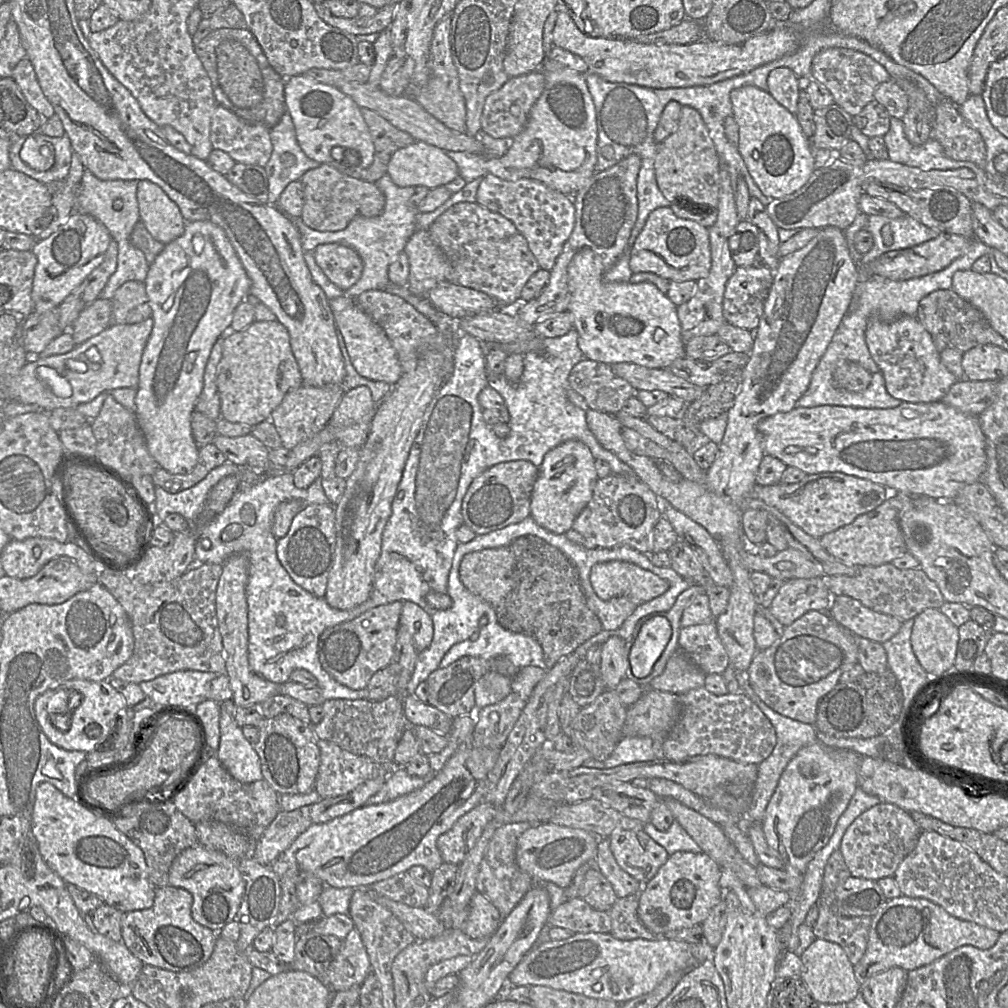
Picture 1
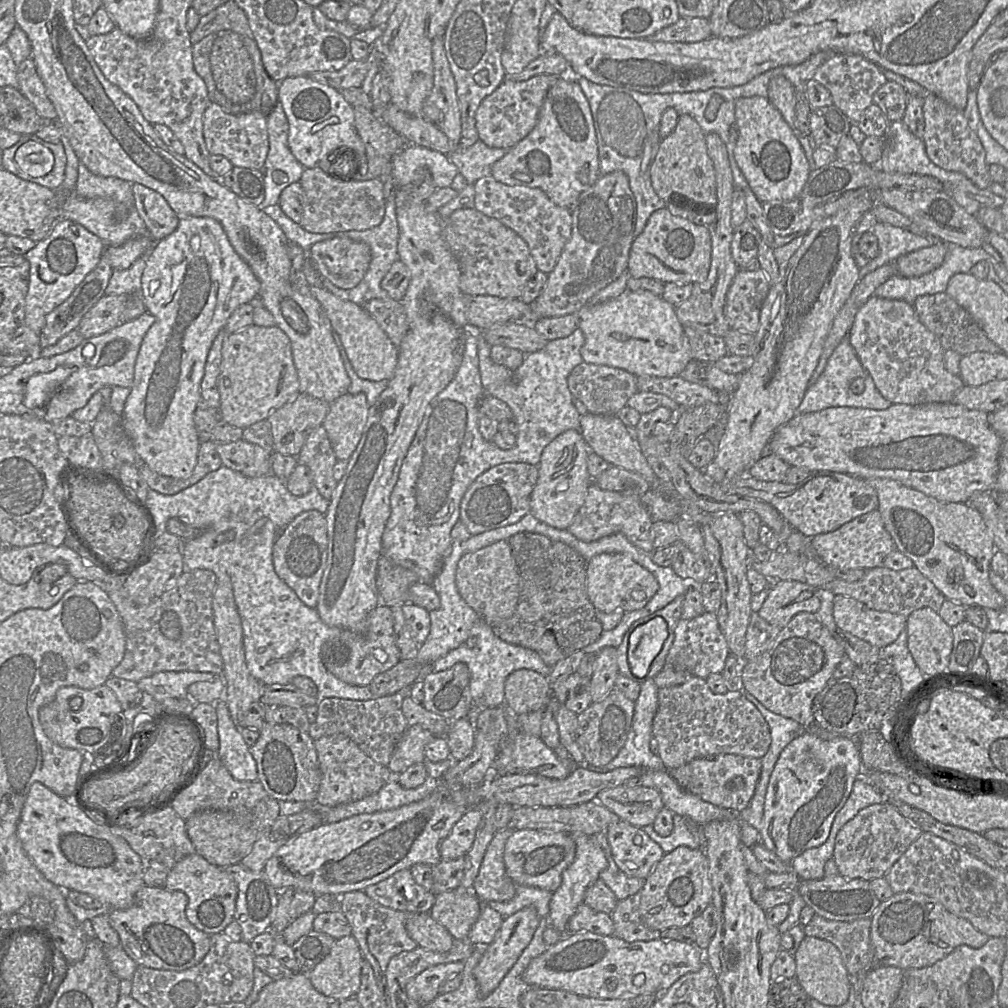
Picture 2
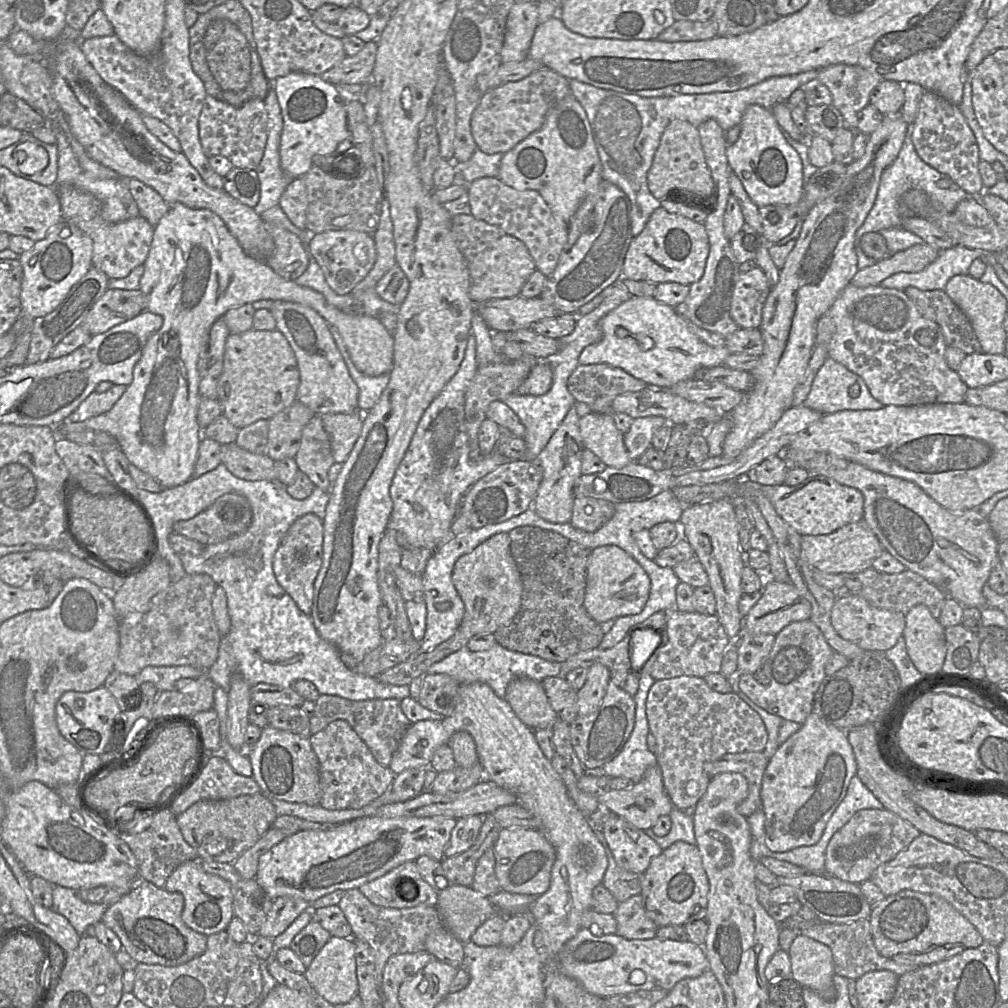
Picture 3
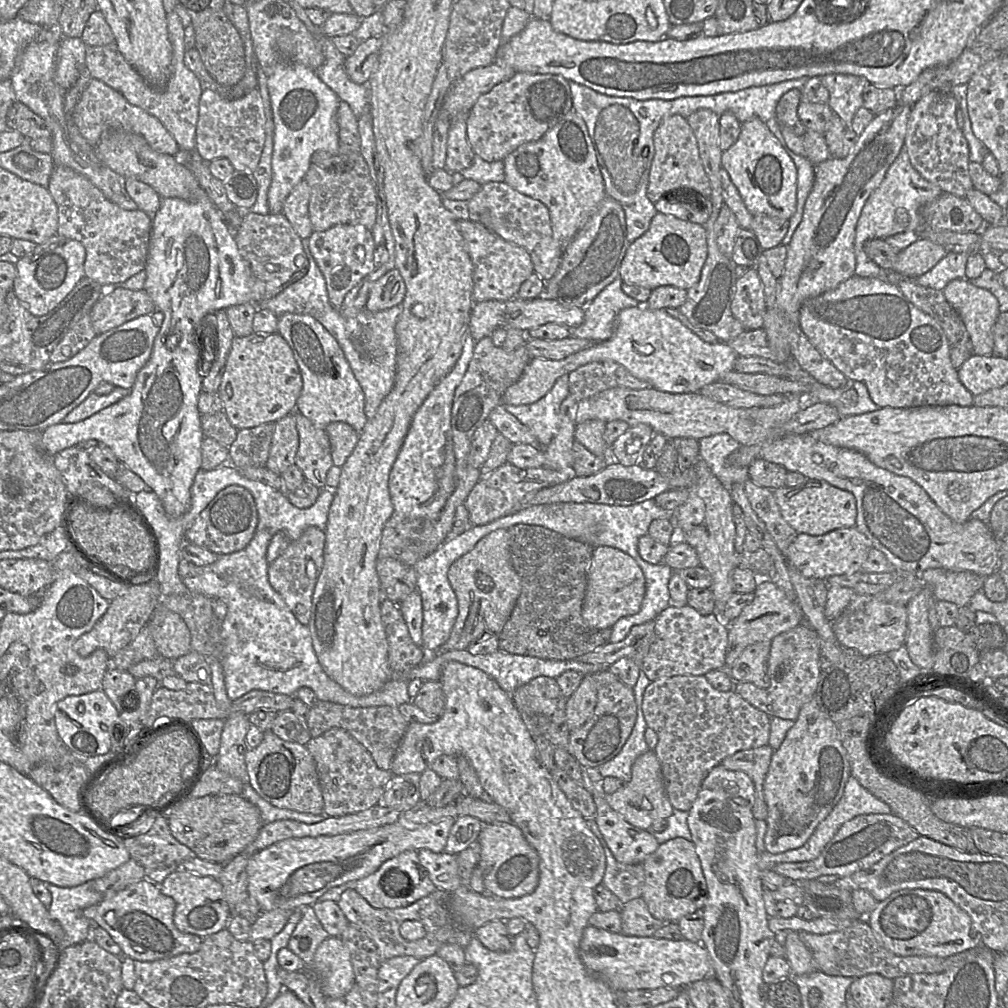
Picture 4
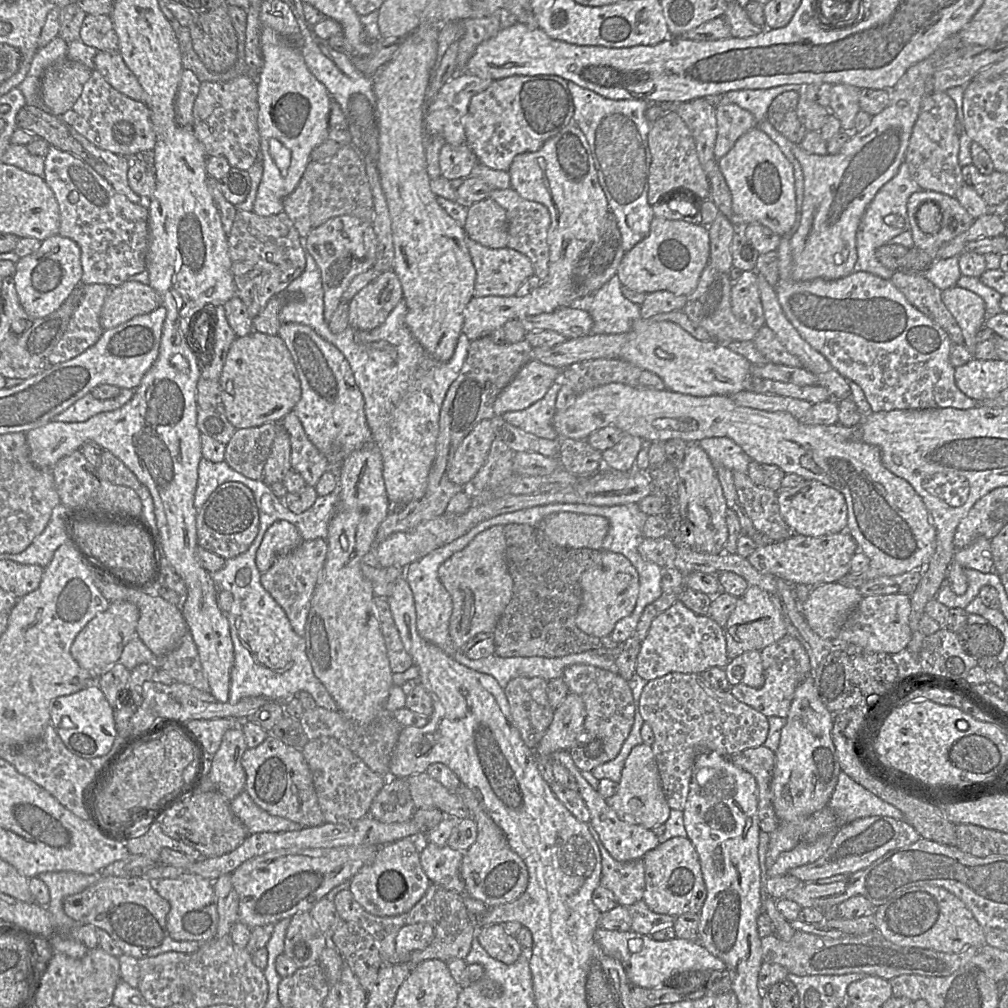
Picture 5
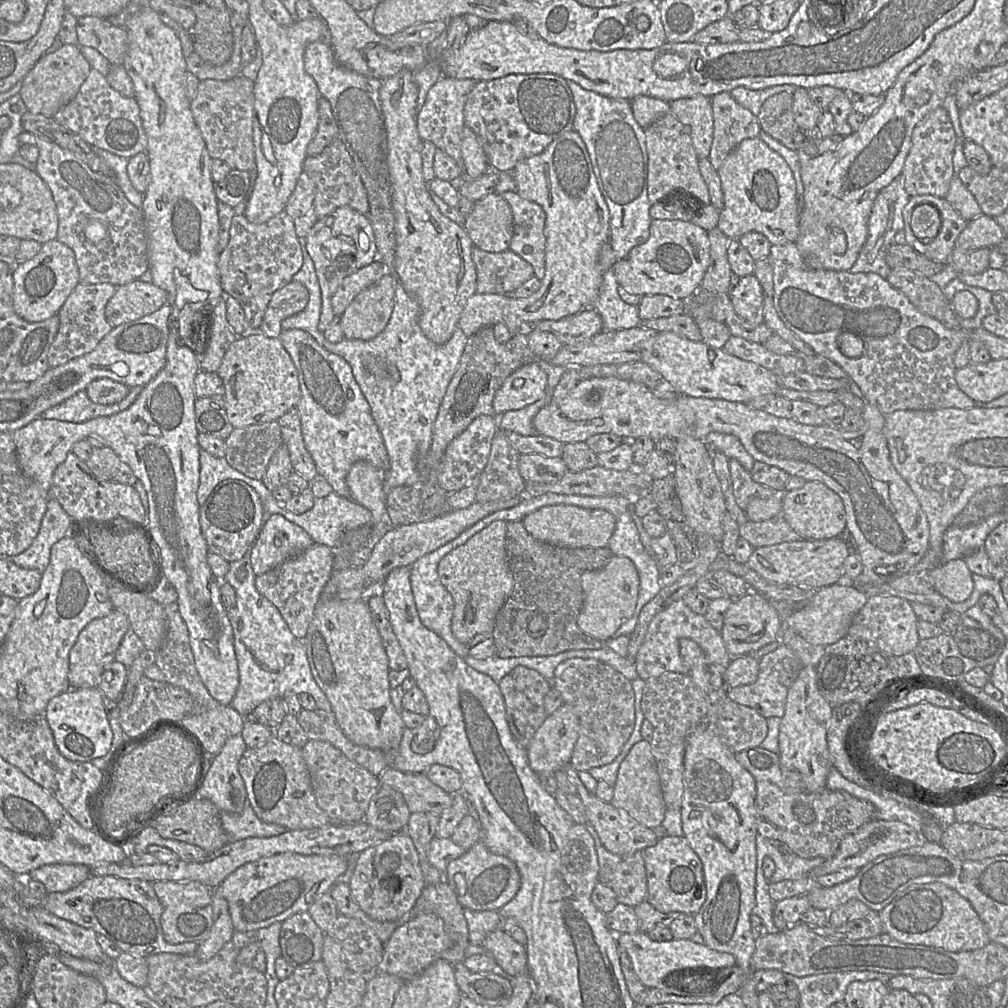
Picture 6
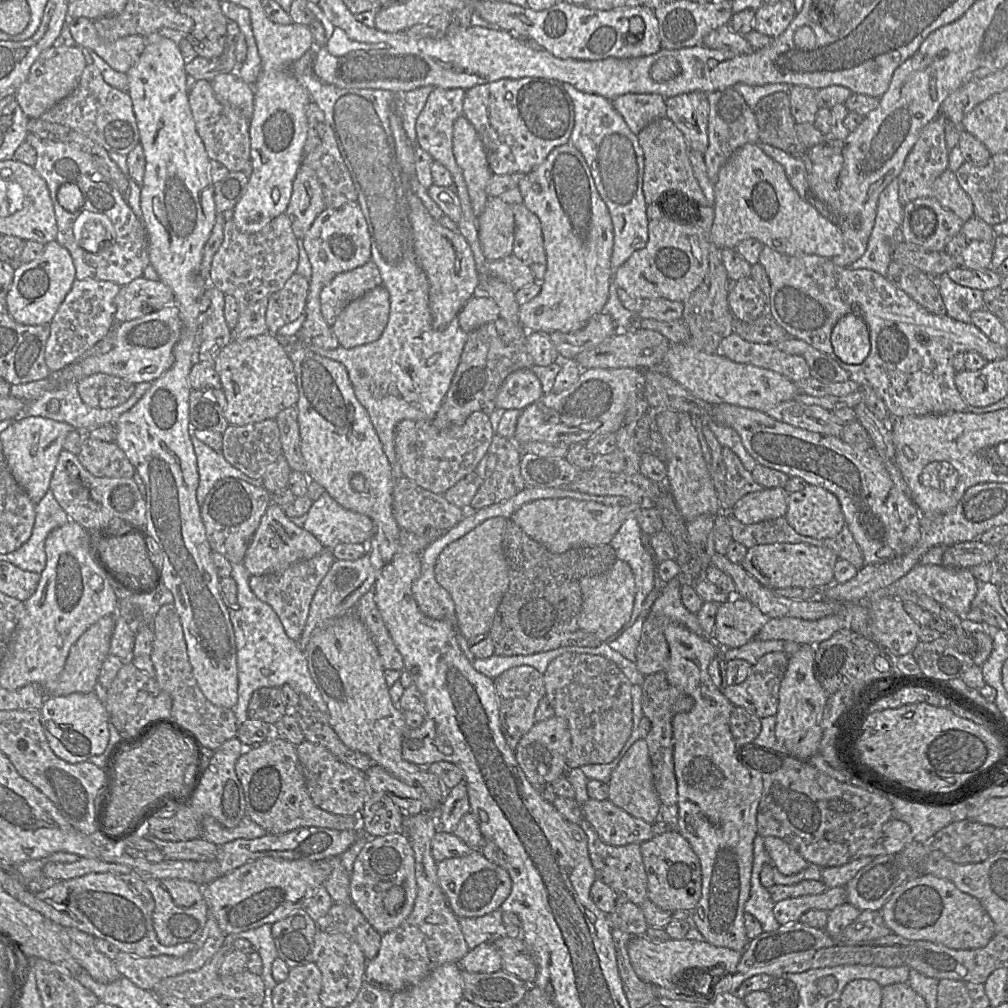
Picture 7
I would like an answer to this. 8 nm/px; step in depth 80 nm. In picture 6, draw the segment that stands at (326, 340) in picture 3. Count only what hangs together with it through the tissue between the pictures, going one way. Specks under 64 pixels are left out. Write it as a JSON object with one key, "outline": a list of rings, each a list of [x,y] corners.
{"outline":[[[300,329],[282,330],[279,336],[297,370],[301,398],[297,404],[304,444],[318,472],[344,498],[350,498],[347,474],[357,461],[367,461],[385,474],[389,457],[372,417],[369,404],[357,384],[351,366],[339,355],[322,347]]]}

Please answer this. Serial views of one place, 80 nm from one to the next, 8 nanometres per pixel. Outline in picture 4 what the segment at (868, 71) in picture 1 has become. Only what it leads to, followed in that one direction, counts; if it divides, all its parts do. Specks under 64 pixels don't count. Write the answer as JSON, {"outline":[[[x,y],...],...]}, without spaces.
{"outline":[[[827,74],[821,77],[821,81],[829,92],[829,101],[827,104],[834,114],[843,121],[846,129],[851,129],[855,113],[863,107],[863,91],[870,83],[864,77],[850,74]]]}

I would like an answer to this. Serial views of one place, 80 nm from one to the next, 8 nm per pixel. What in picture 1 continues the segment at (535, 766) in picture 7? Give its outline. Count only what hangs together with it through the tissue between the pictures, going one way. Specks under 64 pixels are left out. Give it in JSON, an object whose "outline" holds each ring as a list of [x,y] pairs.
{"outline":[[[611,636],[601,645],[599,667],[605,690],[614,690],[618,683],[626,678],[624,651],[625,640],[618,636]]]}

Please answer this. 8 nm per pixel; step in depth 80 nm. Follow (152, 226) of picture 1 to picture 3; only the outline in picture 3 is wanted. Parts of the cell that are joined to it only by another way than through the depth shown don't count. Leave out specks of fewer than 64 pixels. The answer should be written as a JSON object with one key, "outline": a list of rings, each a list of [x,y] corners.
{"outline":[[[128,179],[127,185],[138,206],[140,216],[155,227],[168,212],[170,204],[157,191],[140,180]]]}

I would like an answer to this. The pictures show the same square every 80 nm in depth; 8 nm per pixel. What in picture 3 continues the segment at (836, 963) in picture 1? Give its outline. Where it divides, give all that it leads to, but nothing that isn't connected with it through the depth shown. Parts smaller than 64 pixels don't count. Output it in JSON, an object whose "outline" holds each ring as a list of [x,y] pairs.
{"outline":[[[798,934],[788,954],[791,961],[791,977],[800,986],[816,992],[826,1001],[836,998],[833,956],[828,946]]]}

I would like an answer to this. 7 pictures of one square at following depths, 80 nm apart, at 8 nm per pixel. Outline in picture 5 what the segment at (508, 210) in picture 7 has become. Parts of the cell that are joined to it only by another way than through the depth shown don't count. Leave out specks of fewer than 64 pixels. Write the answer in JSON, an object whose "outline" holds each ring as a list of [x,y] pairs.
{"outline":[[[491,198],[476,202],[468,208],[464,230],[468,238],[485,247],[508,247],[506,212]]]}

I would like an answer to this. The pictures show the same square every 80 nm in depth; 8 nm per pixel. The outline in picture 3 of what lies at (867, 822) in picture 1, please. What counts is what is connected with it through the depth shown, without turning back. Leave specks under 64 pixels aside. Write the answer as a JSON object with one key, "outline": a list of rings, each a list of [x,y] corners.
{"outline":[[[886,809],[860,810],[832,836],[825,851],[824,873],[861,884],[869,880],[881,864],[892,860],[919,835],[920,832],[911,823]]]}

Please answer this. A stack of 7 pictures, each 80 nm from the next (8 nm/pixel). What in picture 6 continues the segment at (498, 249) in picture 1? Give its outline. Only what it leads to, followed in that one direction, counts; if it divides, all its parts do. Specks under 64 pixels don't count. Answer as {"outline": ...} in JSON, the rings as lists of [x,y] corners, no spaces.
{"outline":[[[473,246],[477,293],[512,295],[534,275],[531,264],[510,249],[492,253]]]}

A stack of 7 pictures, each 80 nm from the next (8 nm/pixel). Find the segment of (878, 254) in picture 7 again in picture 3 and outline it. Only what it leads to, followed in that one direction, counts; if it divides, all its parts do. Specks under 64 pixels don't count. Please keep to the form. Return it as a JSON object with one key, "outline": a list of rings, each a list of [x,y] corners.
{"outline":[[[908,124],[908,132],[904,143],[896,159],[882,173],[874,204],[864,222],[856,231],[854,250],[857,256],[858,270],[866,268],[874,262],[859,247],[862,235],[868,232],[879,232],[883,229],[901,226],[904,214],[908,213],[901,203],[901,197],[910,190],[920,190],[926,193],[929,198],[929,213],[952,213],[959,202],[969,197],[952,179],[926,164],[918,156],[911,139],[910,125]]]}

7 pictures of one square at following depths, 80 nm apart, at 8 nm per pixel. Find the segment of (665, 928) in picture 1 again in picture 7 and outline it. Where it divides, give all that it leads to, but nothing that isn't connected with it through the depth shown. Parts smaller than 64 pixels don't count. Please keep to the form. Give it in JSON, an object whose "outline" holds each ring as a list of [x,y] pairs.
{"outline":[[[678,831],[655,835],[641,845],[648,880],[648,899],[664,910],[692,911],[702,895],[700,860]]]}

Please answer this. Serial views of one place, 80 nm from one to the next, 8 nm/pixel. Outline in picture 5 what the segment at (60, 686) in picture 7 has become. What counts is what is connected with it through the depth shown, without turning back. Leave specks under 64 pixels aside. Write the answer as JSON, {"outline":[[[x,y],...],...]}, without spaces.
{"outline":[[[116,601],[104,611],[95,615],[77,634],[70,653],[78,665],[91,675],[100,677],[110,666],[118,663],[124,646],[136,636],[139,620],[138,607],[128,601]]]}

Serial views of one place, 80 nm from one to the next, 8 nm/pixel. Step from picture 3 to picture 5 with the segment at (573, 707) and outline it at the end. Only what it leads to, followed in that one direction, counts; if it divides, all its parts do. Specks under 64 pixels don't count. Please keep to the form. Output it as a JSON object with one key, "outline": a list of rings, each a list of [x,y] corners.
{"outline":[[[516,677],[505,686],[513,722],[525,744],[535,749],[550,726],[555,709],[547,697],[548,681],[540,677]]]}

